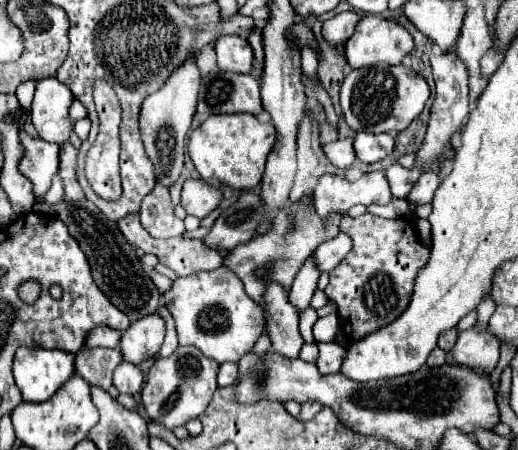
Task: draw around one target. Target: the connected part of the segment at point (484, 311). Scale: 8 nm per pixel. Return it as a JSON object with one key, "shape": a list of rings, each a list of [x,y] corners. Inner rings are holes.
{"shape":[[[485,297],[485,301],[477,307],[477,327],[485,329],[487,321],[489,321],[489,315],[495,311],[495,303],[491,297]]]}

